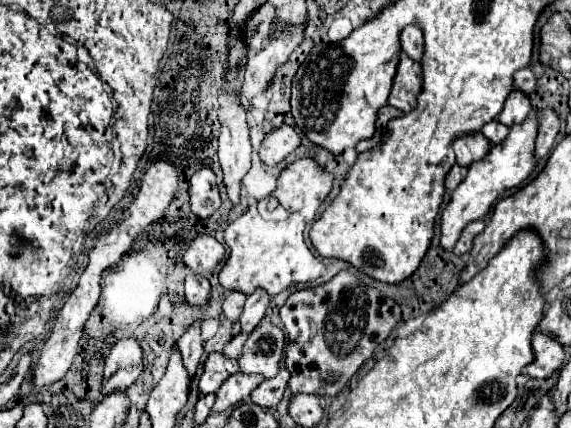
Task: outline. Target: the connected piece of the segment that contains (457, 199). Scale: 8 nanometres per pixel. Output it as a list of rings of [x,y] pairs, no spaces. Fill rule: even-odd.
[[[531,117],[529,121],[511,127],[511,133],[507,135],[507,139],[499,145],[493,145],[491,151],[485,155],[485,159],[473,161],[473,165],[469,165],[469,173],[467,177],[459,183],[459,187],[453,191],[449,203],[445,205],[443,213],[441,213],[441,247],[445,251],[453,251],[455,241],[459,239],[459,233],[463,231],[463,227],[467,227],[473,221],[485,219],[491,205],[509,189],[519,187],[529,173],[535,167],[535,157],[533,157],[533,143],[535,143],[535,135],[537,135],[537,121],[535,117]]]

